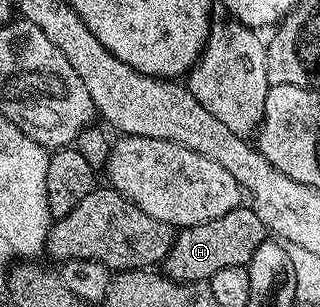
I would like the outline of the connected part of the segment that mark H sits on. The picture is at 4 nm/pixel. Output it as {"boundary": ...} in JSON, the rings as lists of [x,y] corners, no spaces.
{"boundary":[[[242,204],[236,210],[227,212],[227,216],[178,229],[165,257],[163,273],[166,278],[173,278],[177,282],[208,282],[211,276],[215,276],[215,272],[223,268],[248,267],[251,256],[255,256],[255,248],[259,248],[259,244],[266,241],[266,238],[267,231],[263,220],[259,220],[259,216],[255,216],[255,212],[248,205]]]}

